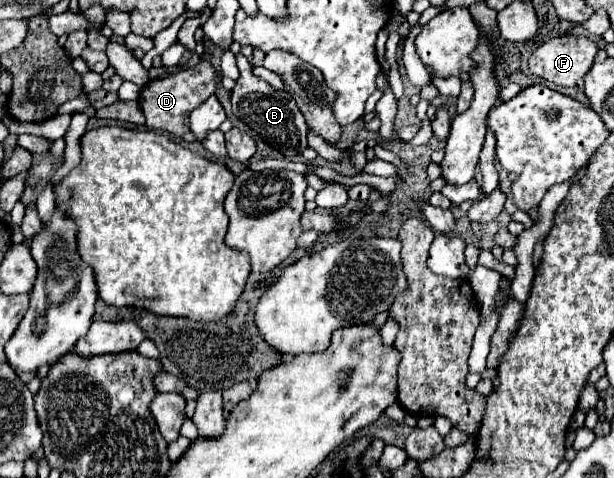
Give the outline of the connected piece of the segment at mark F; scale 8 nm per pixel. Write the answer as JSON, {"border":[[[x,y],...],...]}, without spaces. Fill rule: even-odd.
{"border":[[[564,34],[558,38],[552,38],[548,42],[544,42],[542,46],[538,46],[532,56],[528,58],[528,68],[534,76],[540,76],[556,86],[578,86],[582,82],[582,78],[588,74],[588,70],[594,64],[594,56],[596,56],[598,48],[594,44],[592,38],[588,36],[572,36],[572,34]]]}

